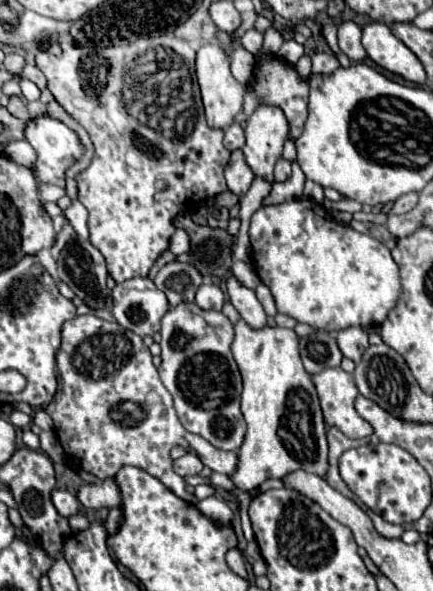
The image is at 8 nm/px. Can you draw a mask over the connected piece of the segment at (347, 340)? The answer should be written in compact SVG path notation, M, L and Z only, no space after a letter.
M348 327L348 329L340 331L336 341L338 341L342 355L352 359L354 363L358 363L362 353L368 349L368 333L362 327Z

